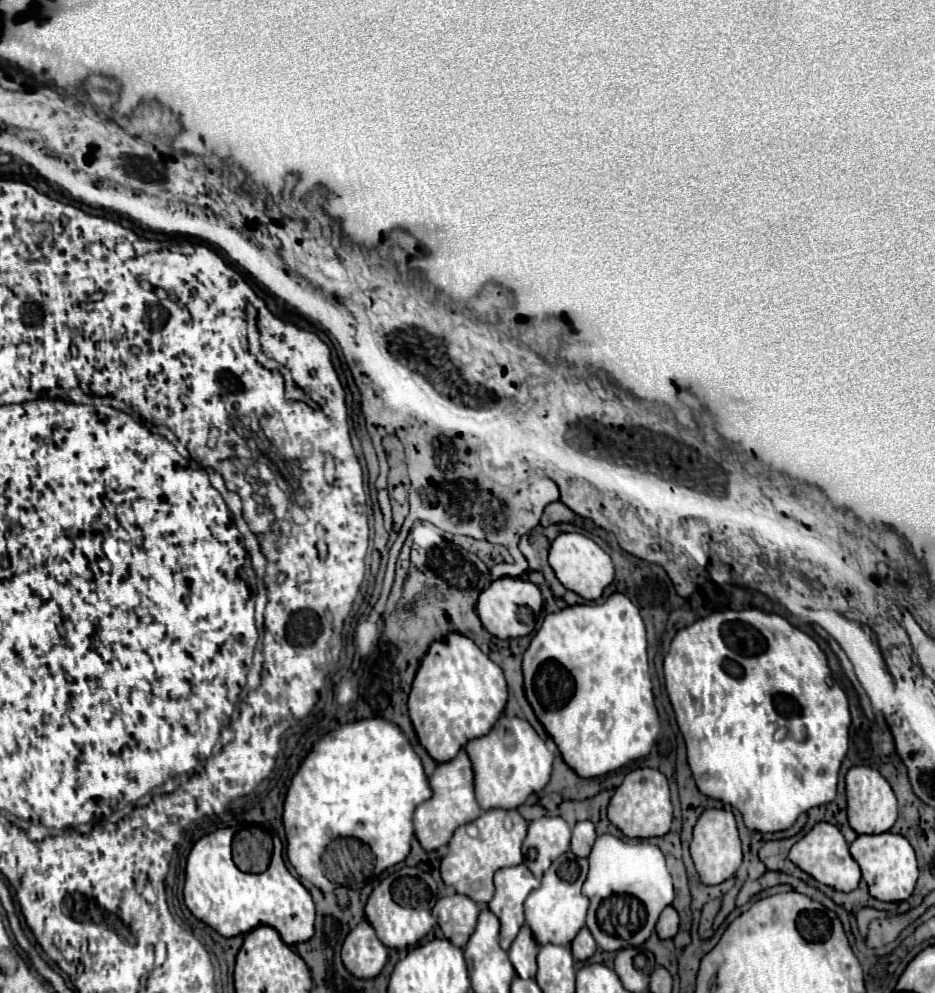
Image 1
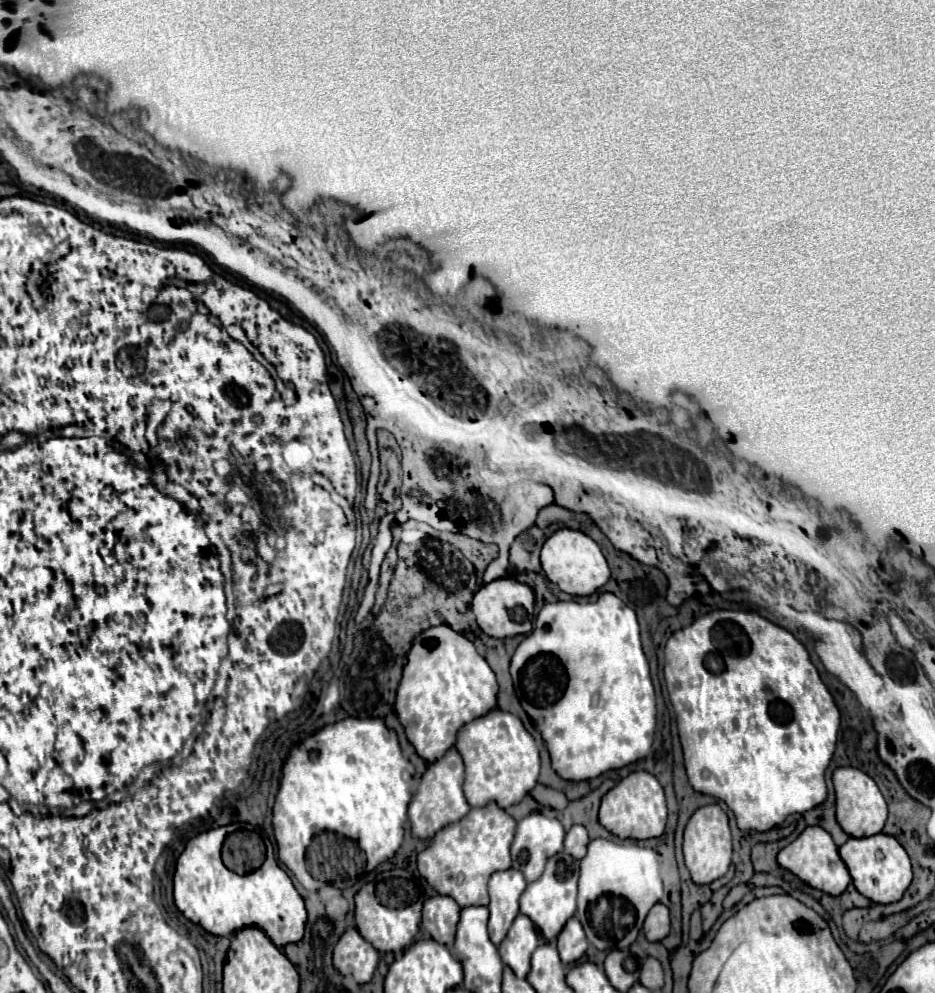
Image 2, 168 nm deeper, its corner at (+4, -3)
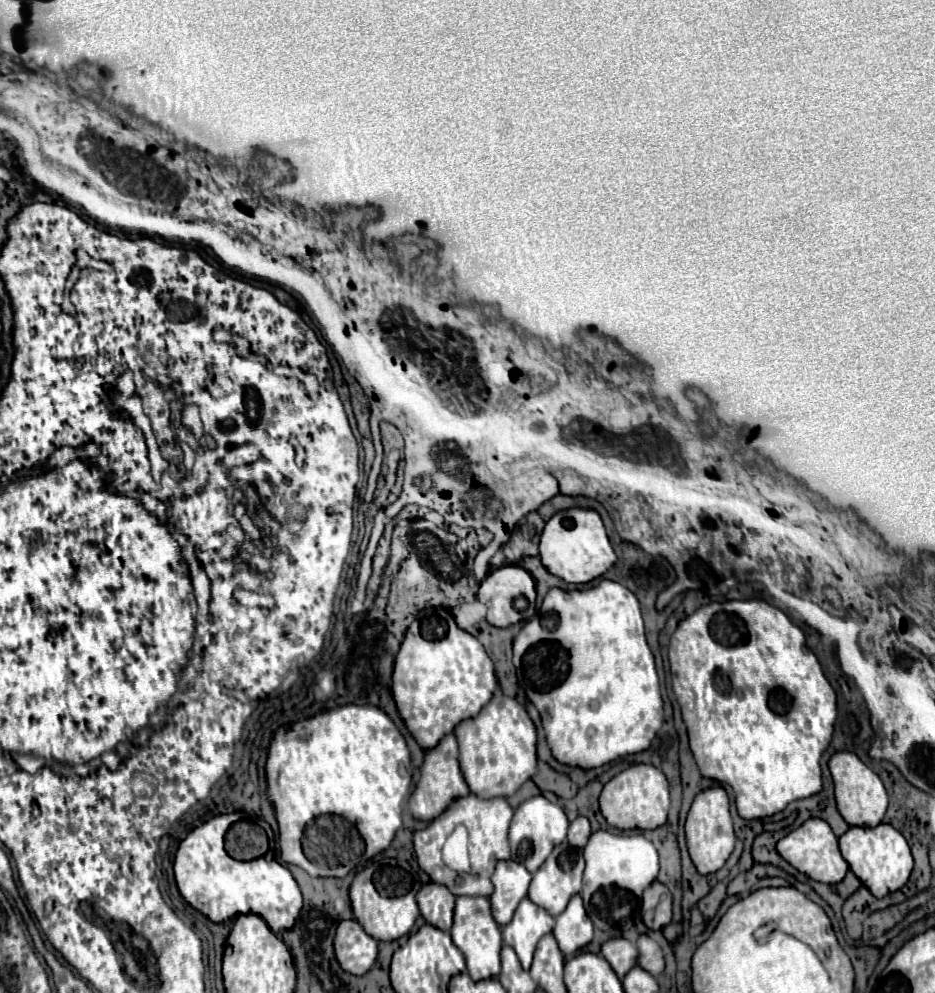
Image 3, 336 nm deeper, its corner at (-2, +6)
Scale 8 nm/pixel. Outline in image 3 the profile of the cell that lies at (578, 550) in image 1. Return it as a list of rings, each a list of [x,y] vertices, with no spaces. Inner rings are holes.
[[[572,507],[558,511],[546,521],[540,535],[540,559],[552,575],[580,585],[604,575],[616,563],[616,553],[608,541],[602,517],[594,509]]]

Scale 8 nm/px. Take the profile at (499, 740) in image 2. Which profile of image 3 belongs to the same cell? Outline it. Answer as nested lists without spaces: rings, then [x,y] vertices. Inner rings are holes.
[[[506,695],[492,697],[480,715],[460,721],[454,729],[454,733],[458,739],[458,761],[460,761],[462,777],[468,783],[470,791],[482,799],[508,797],[536,773],[536,739],[538,739],[536,727],[532,723],[532,719],[528,717],[526,709],[512,697],[506,697]]]

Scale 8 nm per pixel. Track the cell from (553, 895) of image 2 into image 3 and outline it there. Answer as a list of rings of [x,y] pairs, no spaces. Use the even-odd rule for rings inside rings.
[[[560,843],[560,845],[554,847],[550,857],[540,865],[540,869],[532,875],[528,897],[536,905],[544,907],[550,915],[558,917],[566,909],[570,897],[580,891],[580,887],[582,887],[582,873],[584,873],[582,849],[580,847],[572,847],[570,843]]]

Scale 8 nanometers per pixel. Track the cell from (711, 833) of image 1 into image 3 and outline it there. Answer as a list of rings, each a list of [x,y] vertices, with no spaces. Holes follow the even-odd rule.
[[[724,787],[704,789],[692,801],[692,807],[690,807],[688,819],[686,819],[686,841],[688,841],[688,851],[692,857],[692,863],[696,865],[700,875],[718,871],[724,865],[724,861],[730,857],[730,853],[734,851],[736,835],[732,829],[732,817],[730,817],[728,807],[730,807],[730,801],[728,801]]]

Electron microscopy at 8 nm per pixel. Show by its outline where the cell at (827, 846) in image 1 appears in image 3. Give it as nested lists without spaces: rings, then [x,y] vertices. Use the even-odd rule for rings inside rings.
[[[818,817],[804,821],[798,829],[794,829],[786,837],[782,837],[778,841],[776,849],[778,849],[780,857],[784,857],[792,867],[796,867],[800,873],[808,875],[814,881],[840,883],[844,879],[844,875],[848,873],[848,863],[840,855],[838,839],[834,835],[834,831],[830,829],[830,825],[824,819],[818,819]]]

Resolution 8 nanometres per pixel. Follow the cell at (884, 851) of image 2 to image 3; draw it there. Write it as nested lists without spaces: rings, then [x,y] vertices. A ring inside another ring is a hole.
[[[880,823],[878,827],[850,827],[840,839],[838,847],[852,873],[862,881],[862,885],[874,895],[884,897],[892,891],[898,891],[912,873],[912,855],[906,839],[892,825]]]

